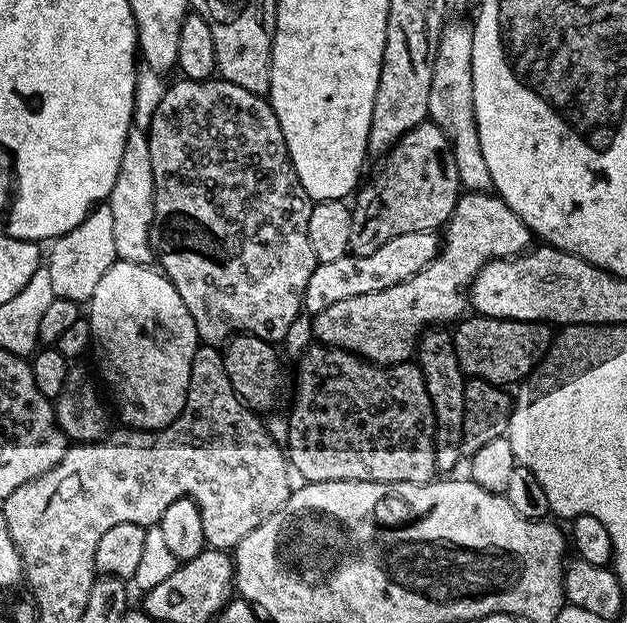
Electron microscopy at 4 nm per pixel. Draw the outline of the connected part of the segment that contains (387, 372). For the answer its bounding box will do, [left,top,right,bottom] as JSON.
[285,345,436,483]

